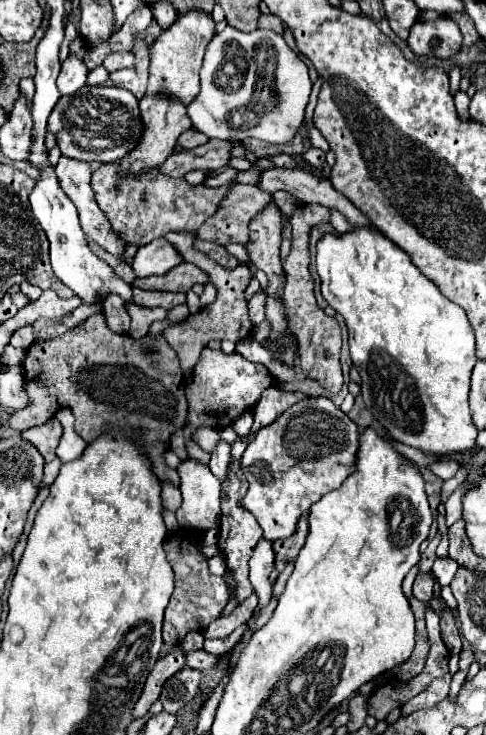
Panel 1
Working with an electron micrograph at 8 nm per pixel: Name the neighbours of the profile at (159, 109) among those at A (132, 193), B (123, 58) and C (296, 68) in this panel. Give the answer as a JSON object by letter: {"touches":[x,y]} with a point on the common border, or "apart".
{"A":{"touches":[132,174]},"B":"apart","C":{"touches":[189,116]}}

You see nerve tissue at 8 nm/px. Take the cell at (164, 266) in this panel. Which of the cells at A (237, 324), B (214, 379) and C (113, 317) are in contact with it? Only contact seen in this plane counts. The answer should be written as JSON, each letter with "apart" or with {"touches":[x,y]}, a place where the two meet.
{"A":{"touches":[174,247]},"B":"apart","C":"apart"}

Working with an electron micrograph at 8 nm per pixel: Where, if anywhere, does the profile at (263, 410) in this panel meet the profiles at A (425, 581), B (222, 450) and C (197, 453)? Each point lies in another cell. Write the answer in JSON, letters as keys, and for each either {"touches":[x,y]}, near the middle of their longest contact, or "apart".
{"A":"apart","B":"apart","C":"apart"}

